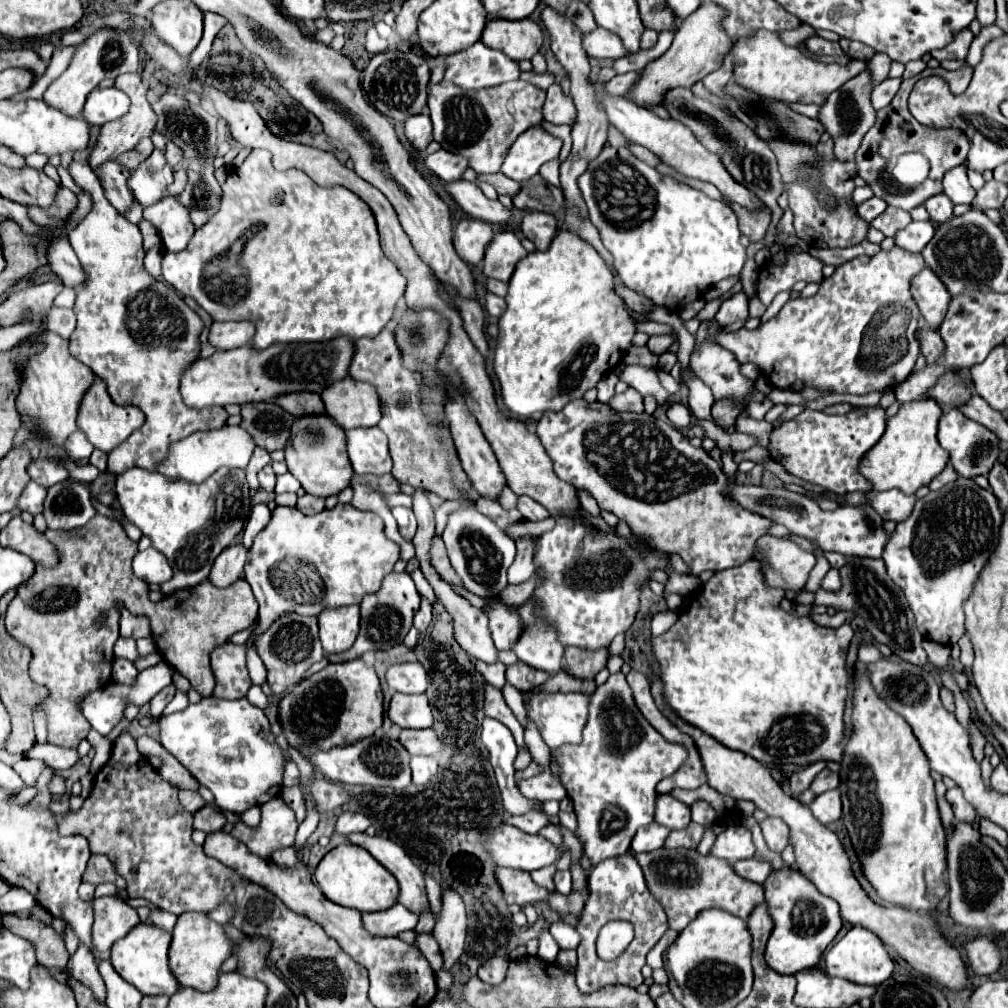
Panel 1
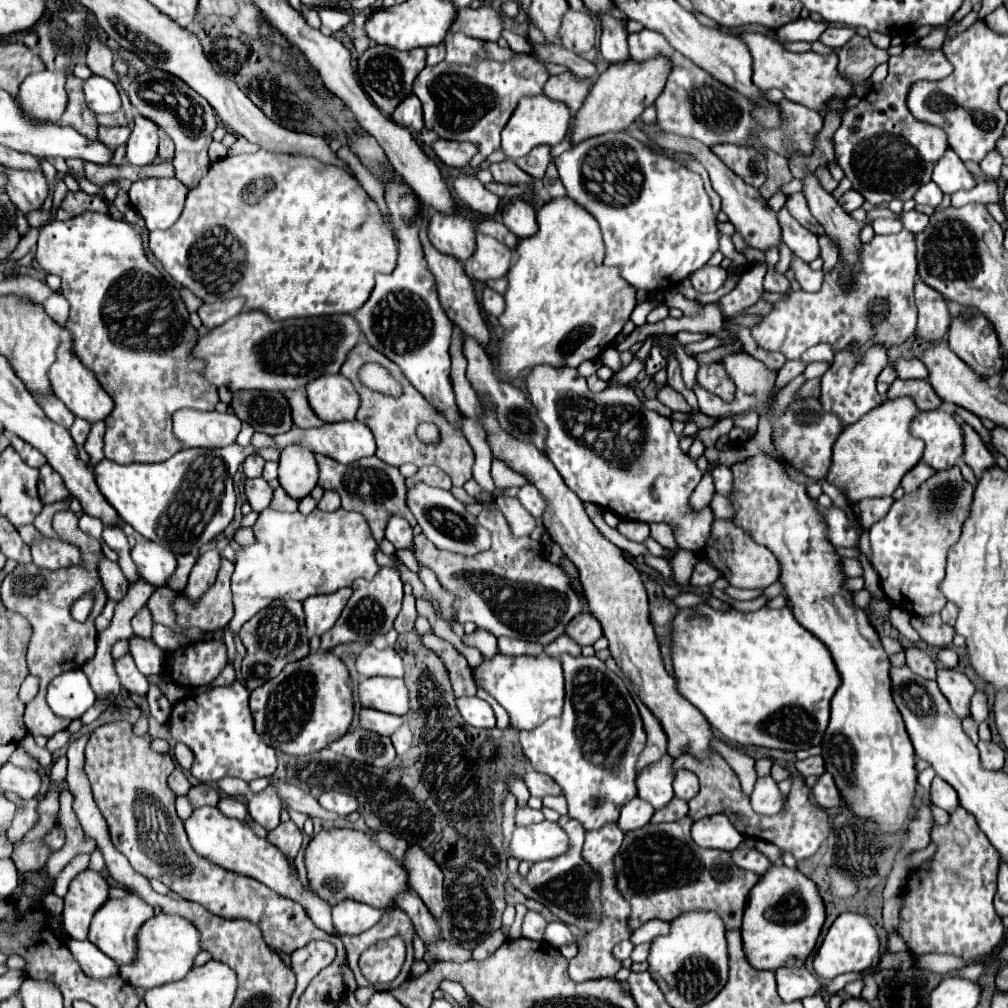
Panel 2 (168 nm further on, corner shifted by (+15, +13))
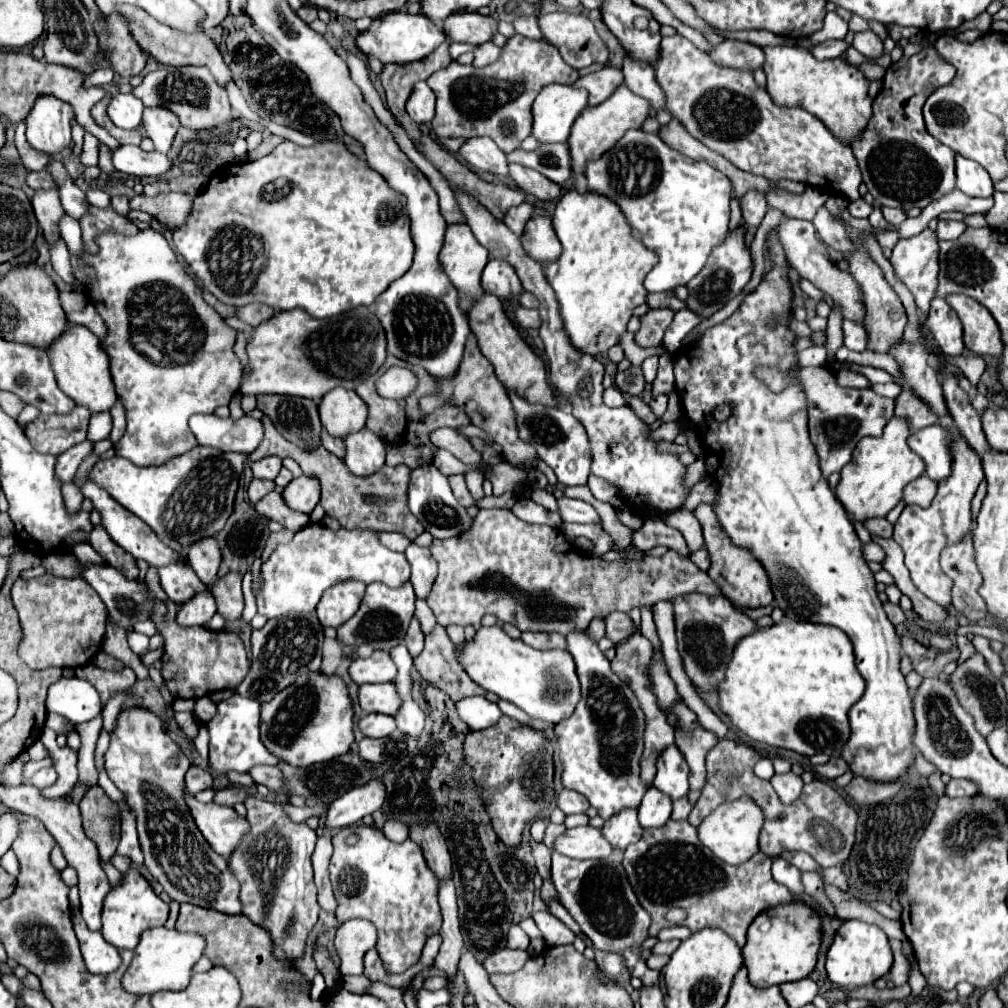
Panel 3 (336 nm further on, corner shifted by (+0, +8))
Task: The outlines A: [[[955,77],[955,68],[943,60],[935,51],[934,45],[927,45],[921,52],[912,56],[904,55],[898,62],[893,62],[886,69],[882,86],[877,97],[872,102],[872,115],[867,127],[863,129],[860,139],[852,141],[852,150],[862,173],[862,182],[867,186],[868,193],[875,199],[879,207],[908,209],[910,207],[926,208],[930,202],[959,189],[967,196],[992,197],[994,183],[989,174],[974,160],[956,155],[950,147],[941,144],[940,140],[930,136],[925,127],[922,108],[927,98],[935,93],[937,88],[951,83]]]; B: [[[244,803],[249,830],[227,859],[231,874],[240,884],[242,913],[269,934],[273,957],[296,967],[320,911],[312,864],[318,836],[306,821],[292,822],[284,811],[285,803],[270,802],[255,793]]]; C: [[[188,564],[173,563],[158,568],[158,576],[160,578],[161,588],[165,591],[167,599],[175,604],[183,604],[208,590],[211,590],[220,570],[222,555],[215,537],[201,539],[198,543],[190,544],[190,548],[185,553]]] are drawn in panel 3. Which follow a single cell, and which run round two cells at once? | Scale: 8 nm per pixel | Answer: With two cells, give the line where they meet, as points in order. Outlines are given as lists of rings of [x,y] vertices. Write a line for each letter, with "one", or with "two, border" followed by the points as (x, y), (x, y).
A: two, border (956, 155), (954, 157), (956, 188)
B: one
C: two, border (188, 564), (203, 582), (210, 585)

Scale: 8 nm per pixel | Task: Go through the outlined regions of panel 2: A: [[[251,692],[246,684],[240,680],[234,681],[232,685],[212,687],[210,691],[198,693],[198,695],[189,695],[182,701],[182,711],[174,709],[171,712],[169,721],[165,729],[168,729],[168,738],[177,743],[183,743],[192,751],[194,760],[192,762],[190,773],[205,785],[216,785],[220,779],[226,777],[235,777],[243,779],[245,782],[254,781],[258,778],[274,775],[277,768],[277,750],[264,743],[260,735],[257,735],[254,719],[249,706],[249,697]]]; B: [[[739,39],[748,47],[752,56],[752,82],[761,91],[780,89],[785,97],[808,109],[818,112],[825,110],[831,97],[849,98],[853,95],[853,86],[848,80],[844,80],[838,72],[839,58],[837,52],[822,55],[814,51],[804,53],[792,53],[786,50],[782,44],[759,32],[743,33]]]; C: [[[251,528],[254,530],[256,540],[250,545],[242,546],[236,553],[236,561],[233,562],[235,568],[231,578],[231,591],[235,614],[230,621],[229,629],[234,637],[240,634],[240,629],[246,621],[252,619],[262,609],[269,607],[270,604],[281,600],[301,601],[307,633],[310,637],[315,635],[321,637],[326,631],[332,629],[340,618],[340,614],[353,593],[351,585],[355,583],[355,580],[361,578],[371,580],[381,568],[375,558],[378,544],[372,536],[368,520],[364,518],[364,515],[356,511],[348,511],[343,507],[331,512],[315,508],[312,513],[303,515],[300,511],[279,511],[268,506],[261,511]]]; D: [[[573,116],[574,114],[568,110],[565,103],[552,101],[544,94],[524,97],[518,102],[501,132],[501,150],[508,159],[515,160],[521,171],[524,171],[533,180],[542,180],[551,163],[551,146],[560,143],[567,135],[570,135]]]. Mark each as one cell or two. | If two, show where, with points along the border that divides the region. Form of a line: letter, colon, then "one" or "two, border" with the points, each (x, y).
A: one
B: one
C: two, border (350, 588), (343, 587), (330, 593), (314, 594), (308, 596), (302, 602)
D: two, border (551, 145), (539, 144), (523, 156), (514, 159)

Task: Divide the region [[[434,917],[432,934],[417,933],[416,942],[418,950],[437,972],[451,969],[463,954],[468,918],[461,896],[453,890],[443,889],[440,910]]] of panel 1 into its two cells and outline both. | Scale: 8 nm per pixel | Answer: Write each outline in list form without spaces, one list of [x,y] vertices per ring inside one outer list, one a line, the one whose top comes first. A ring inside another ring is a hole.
[[[443,889],[440,910],[434,913],[434,917],[435,929],[432,931],[432,936],[435,937],[435,941],[439,943],[444,956],[444,970],[449,970],[463,954],[464,942],[468,930],[466,906],[461,896],[453,890]]]
[[[417,933],[416,938],[418,950],[425,955],[425,958],[429,961],[434,972],[444,970],[444,956],[441,952],[439,943],[435,941],[435,937],[433,937],[431,933]]]

